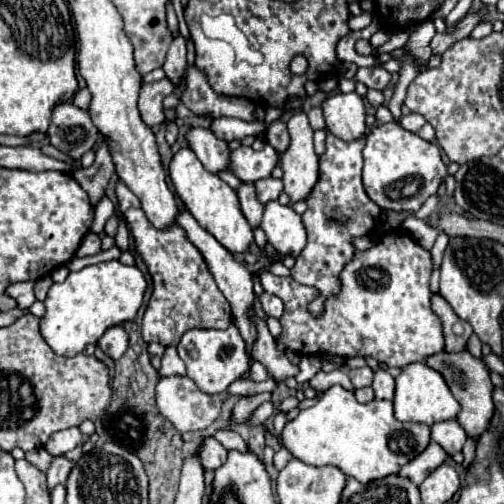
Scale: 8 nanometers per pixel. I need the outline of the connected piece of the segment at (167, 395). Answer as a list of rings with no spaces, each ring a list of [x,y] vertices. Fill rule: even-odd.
[[[161,377],[157,383],[157,409],[165,419],[181,429],[205,429],[221,413],[221,397],[197,389],[189,377]]]

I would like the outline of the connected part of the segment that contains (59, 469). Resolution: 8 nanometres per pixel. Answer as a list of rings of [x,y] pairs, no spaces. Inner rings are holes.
[[[55,457],[49,471],[47,471],[47,485],[49,485],[49,491],[53,491],[57,485],[65,483],[67,481],[67,475],[71,471],[73,463],[65,457]]]

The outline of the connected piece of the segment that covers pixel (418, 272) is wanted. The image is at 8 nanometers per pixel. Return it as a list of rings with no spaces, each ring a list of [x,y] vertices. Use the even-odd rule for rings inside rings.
[[[389,231],[383,235],[371,249],[357,251],[353,261],[345,265],[339,273],[341,289],[337,295],[325,299],[325,313],[323,317],[313,317],[307,311],[307,305],[317,297],[317,289],[301,285],[293,281],[293,277],[277,277],[271,271],[261,273],[263,289],[267,293],[277,295],[285,303],[285,311],[279,319],[281,323],[281,337],[277,345],[281,351],[295,351],[299,355],[339,355],[343,359],[349,357],[375,357],[377,361],[389,367],[407,367],[409,363],[425,361],[429,355],[435,355],[445,349],[441,319],[431,309],[431,291],[429,291],[429,277],[431,277],[431,255],[423,249],[417,241],[413,241],[405,231]]]

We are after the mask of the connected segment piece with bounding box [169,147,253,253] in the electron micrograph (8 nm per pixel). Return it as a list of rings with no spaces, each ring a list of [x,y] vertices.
[[[183,147],[183,149],[179,149],[173,155],[173,159],[169,163],[169,177],[171,177],[171,183],[175,187],[175,193],[179,195],[179,199],[187,207],[187,211],[227,251],[231,251],[231,253],[245,253],[249,249],[249,245],[253,243],[253,231],[251,231],[247,219],[243,217],[243,213],[239,209],[237,193],[225,181],[221,181],[217,175],[209,173],[189,147]]]

